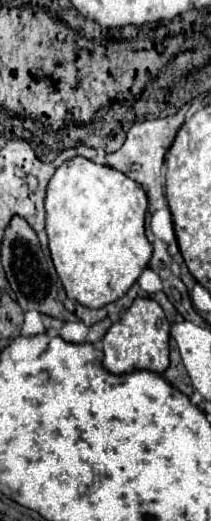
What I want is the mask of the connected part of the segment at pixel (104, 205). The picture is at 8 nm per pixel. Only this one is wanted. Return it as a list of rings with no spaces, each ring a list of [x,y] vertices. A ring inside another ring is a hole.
[[[73,157],[65,161],[47,185],[47,236],[55,271],[65,287],[69,299],[75,299],[83,307],[99,309],[107,303],[123,297],[129,287],[139,279],[141,271],[149,265],[151,243],[145,237],[145,213],[147,195],[139,183],[119,173],[113,167],[97,165],[85,157]]]

